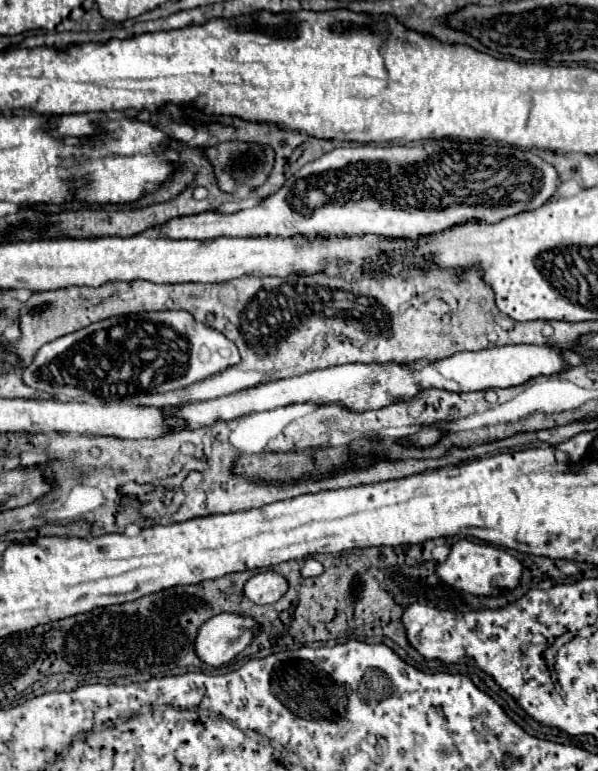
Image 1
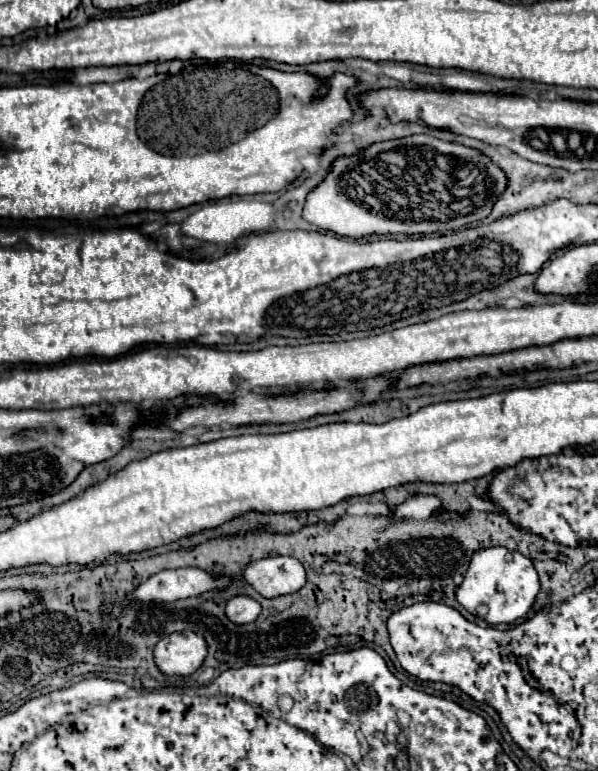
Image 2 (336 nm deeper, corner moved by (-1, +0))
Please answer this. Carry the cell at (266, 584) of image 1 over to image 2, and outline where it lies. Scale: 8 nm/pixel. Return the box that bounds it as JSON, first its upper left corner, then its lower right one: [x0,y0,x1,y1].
[226,595,260,625]

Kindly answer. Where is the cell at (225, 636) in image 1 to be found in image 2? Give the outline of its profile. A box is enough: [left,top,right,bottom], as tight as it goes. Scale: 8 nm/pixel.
[154,633,208,675]

